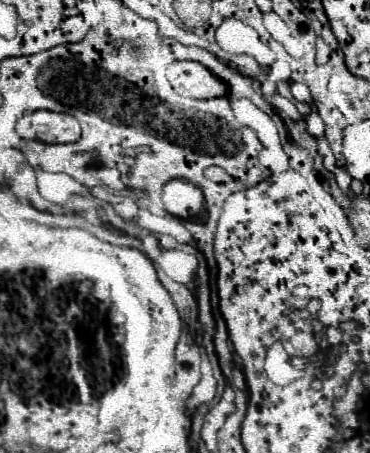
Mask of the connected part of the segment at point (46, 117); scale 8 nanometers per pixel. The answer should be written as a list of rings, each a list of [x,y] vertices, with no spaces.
[[[44,109],[24,115],[16,123],[16,129],[22,137],[38,139],[44,143],[74,143],[82,135],[80,125],[72,115]]]

